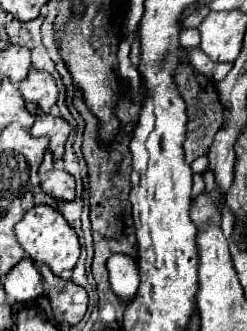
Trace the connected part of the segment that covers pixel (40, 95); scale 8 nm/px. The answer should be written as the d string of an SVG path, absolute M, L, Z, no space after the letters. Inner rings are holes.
M30 69L28 77L20 83L20 93L24 101L36 103L46 113L50 113L50 109L56 105L58 99L58 87L54 77L38 69Z

